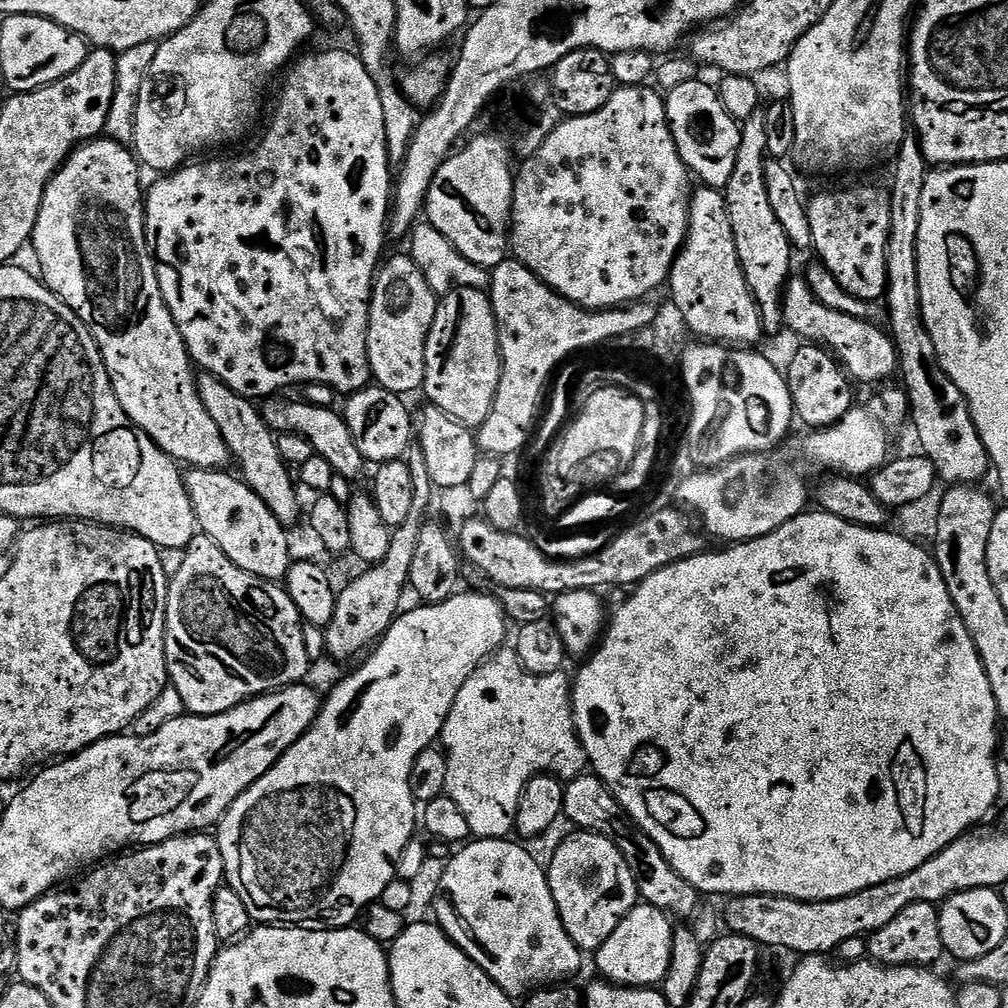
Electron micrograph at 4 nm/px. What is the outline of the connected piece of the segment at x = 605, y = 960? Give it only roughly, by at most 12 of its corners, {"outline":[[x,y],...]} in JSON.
{"outline":[[643,902],[594,953],[601,977],[656,988],[672,970],[673,917]]}

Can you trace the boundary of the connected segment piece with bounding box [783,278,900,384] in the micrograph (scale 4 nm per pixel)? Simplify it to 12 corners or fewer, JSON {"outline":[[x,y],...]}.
{"outline":[[807,279],[784,290],[787,331],[815,342],[853,381],[897,375],[879,323],[830,310]]}

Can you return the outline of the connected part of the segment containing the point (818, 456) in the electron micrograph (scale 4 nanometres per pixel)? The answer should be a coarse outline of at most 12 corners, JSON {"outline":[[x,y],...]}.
{"outline":[[854,406],[811,433],[804,452],[829,473],[868,478],[889,463],[888,428]]}

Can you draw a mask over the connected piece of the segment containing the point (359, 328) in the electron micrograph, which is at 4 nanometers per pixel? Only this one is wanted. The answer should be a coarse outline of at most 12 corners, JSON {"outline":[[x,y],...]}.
{"outline":[[355,51],[249,156],[146,192],[166,306],[238,395],[373,383],[394,164]]}

